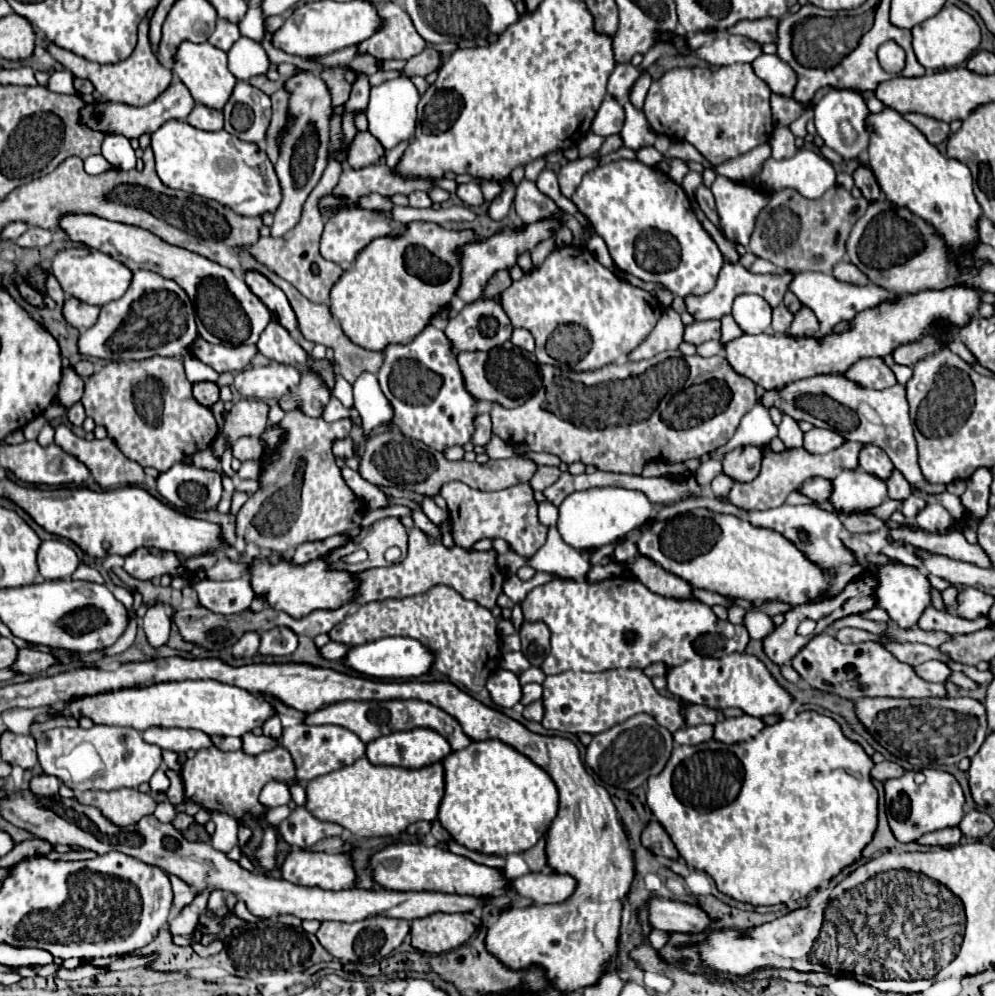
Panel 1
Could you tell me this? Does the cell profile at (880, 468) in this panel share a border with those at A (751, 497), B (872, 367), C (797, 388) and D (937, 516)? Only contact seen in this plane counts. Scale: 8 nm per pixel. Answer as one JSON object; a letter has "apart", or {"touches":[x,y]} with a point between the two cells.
{"A":{"touches":[858,455]},"B":"apart","C":{"touches":[882,450]},"D":"apart"}

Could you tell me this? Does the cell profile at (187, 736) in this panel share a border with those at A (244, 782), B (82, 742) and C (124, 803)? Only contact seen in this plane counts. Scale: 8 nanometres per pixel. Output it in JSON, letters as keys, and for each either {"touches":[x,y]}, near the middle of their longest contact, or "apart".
{"A":{"touches":[204,748]},"B":{"touches":[150,742]},"C":"apart"}

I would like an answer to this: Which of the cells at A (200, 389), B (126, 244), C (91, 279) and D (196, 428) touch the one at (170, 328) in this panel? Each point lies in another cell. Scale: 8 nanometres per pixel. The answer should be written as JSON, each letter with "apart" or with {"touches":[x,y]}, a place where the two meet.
{"A":"apart","B":{"touches":[181,287]},"C":{"touches":[123,294]},"D":{"touches":[141,358]}}

